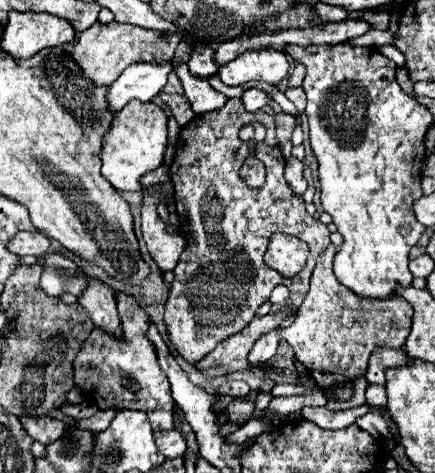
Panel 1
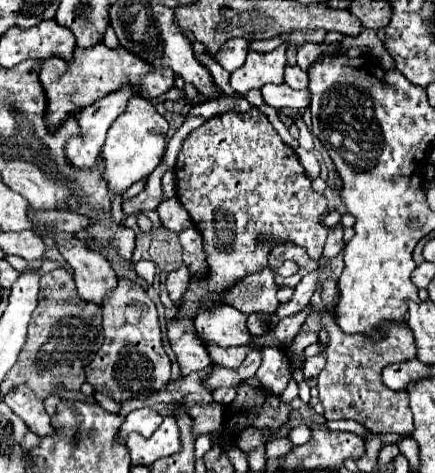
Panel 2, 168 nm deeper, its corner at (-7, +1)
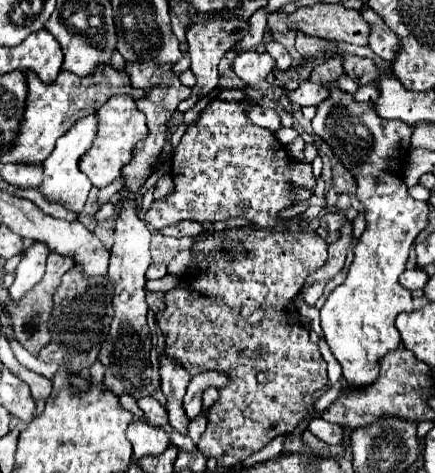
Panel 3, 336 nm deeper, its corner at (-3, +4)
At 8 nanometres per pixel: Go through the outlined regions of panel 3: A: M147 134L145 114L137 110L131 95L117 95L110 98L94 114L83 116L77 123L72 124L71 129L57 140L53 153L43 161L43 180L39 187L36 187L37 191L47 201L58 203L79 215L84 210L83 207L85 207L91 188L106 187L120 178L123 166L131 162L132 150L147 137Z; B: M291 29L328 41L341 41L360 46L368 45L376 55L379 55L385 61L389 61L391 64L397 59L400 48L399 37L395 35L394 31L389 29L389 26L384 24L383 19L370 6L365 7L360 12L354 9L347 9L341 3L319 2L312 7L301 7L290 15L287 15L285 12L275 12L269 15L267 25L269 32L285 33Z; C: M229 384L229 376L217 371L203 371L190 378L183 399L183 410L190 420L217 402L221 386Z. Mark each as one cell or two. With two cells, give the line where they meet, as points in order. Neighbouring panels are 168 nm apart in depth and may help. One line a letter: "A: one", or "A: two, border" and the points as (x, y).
A: two, border (94, 114), (97, 121), (94, 137), (88, 148), (78, 159), (78, 168), (92, 186)
B: two, border (361, 12), (362, 17), (370, 26), (367, 39), (368, 44)
C: two, border (217, 388), (209, 385), (200, 395), (204, 410)

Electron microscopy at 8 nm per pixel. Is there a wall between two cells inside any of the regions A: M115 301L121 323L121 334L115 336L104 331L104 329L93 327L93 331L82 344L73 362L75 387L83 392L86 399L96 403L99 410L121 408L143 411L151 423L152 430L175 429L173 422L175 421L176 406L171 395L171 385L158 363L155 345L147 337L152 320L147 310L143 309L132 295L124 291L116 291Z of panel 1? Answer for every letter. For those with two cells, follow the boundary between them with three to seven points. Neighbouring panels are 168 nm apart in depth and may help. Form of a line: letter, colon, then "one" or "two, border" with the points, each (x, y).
A: one

